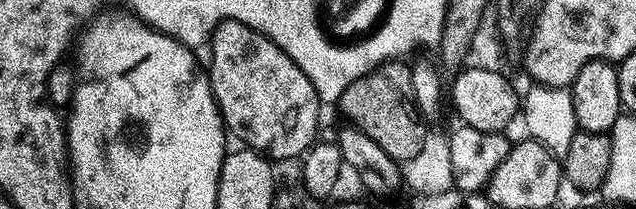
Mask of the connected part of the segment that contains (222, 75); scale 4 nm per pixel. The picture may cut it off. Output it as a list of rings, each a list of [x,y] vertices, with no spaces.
[[[226,19],[208,40],[210,47],[210,88],[222,112],[222,122],[229,134],[243,139],[247,148],[265,153],[271,160],[297,159],[310,151],[318,131],[318,90],[308,77],[266,35],[235,19]]]

